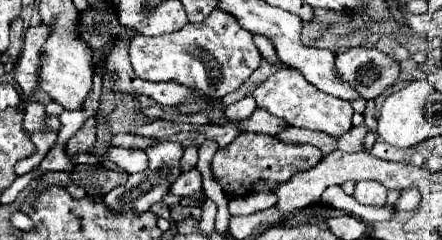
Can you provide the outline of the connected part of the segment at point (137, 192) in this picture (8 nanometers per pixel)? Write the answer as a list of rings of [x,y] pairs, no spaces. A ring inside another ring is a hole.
[[[160,142],[158,146],[154,148],[148,148],[146,150],[148,154],[148,168],[146,172],[142,174],[132,174],[130,180],[124,184],[124,186],[118,186],[114,188],[112,192],[104,194],[104,202],[110,210],[114,212],[124,212],[124,210],[134,210],[138,214],[150,210],[152,204],[160,202],[168,192],[170,192],[170,186],[174,184],[174,180],[182,174],[180,170],[180,162],[182,162],[182,154],[184,154],[184,148],[180,142]]]

